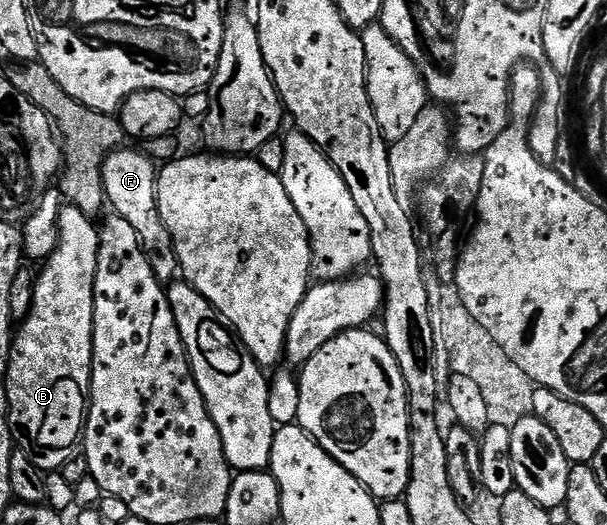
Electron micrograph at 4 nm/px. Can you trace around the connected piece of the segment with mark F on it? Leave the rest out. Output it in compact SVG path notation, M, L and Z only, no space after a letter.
M122 148L114 150L107 156L103 164L103 188L108 205L112 213L117 214L135 232L141 241L141 247L147 254L147 264L151 264L151 272L163 284L168 284L178 277L177 253L173 247L171 232L167 232L167 224L159 216L159 204L157 203L157 175L158 167L153 167L153 162L145 154L137 150Z

